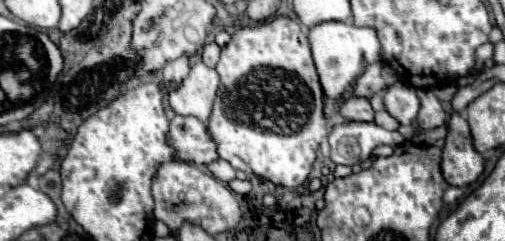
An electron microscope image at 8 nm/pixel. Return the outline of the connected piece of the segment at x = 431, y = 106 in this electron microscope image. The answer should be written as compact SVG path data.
M418 89L418 99L420 99L420 111L416 117L416 125L422 129L434 129L444 125L446 113L442 109L442 103L436 99L432 89Z

